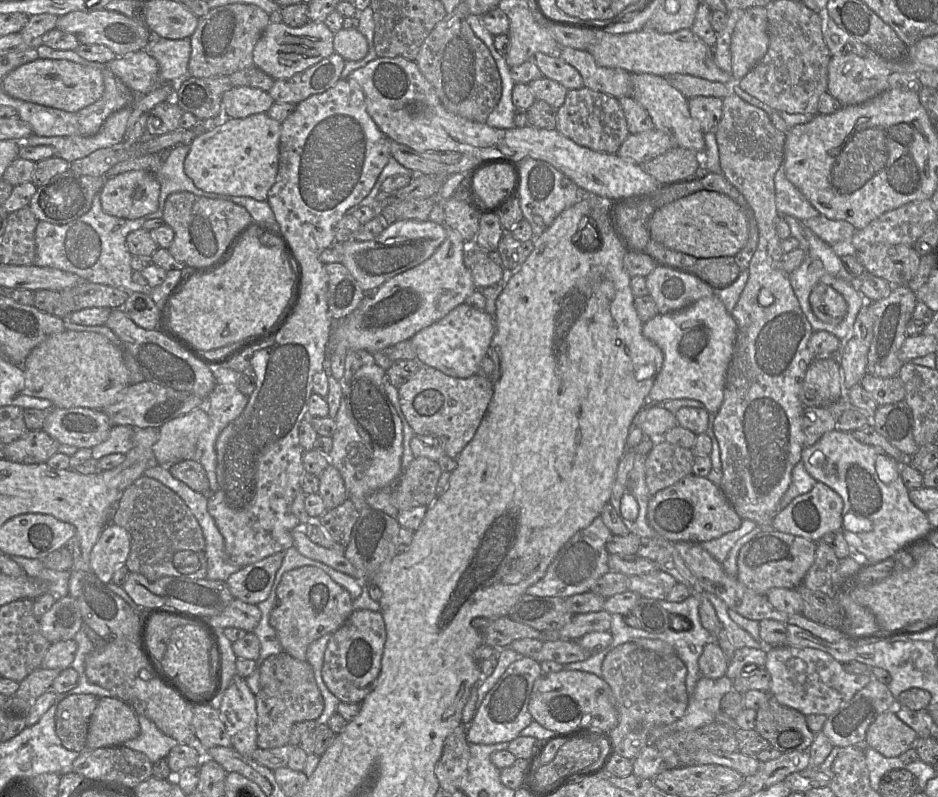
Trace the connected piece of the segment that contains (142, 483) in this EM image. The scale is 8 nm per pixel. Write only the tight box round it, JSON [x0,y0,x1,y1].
[111,476,206,581]

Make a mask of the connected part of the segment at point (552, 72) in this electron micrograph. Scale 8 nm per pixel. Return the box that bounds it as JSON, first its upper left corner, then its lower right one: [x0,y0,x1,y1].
[534,53,585,90]

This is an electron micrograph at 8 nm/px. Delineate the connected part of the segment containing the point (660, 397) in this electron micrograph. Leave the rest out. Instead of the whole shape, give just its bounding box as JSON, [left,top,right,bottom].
[643,294,737,413]

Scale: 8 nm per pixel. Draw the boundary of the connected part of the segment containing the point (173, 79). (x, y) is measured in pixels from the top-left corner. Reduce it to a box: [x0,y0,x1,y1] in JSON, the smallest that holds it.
[145,35,189,84]

